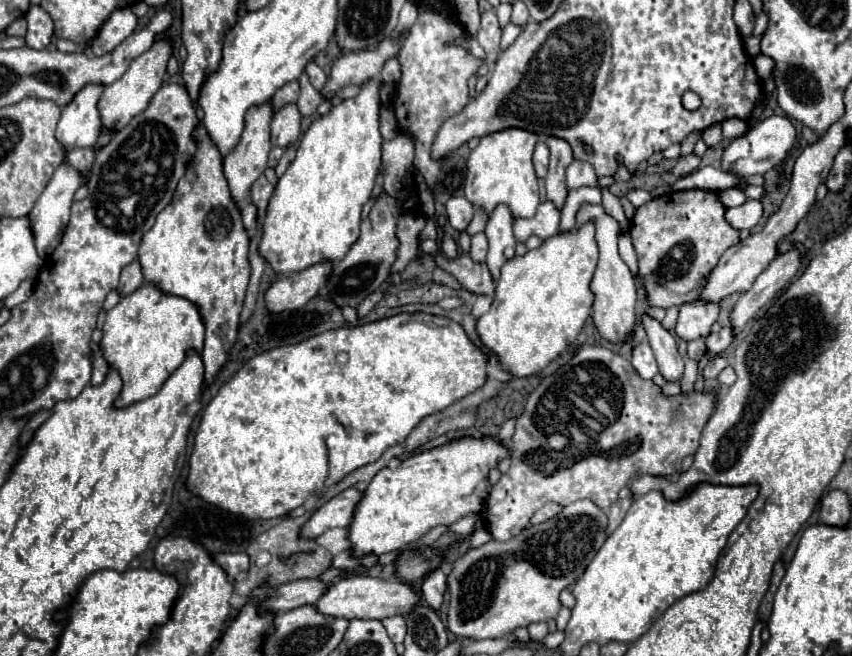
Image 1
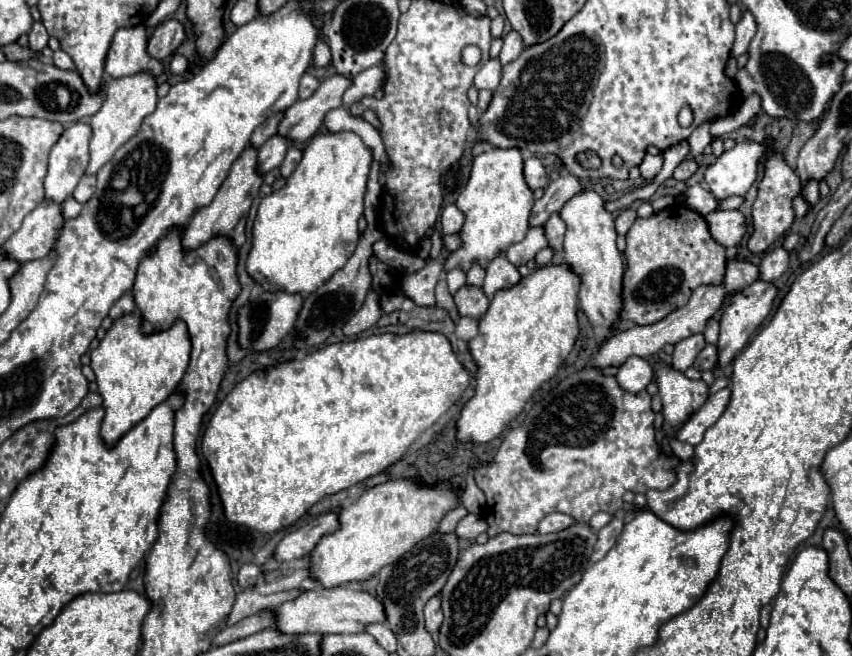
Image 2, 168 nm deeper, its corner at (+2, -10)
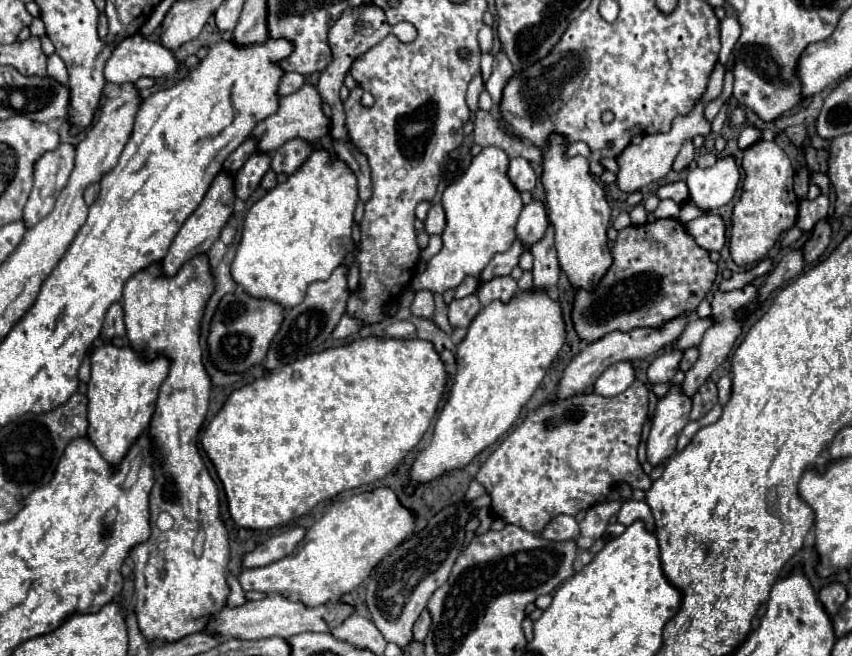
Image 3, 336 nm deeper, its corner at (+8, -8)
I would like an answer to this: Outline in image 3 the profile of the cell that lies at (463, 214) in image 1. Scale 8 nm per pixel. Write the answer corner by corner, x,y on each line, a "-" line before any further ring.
433,203
429,209
429,215
425,219
425,231
429,235
441,235
445,225
447,225
447,219
445,219
445,211
443,211
441,203

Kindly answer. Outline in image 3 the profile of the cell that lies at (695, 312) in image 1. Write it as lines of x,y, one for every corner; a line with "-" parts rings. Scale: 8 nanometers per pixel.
673,349
673,351
667,351
663,355
659,355
651,365
649,365
649,381
651,383
669,383
675,375
675,371
679,369
679,363
681,363
681,357
683,357
683,351
681,349

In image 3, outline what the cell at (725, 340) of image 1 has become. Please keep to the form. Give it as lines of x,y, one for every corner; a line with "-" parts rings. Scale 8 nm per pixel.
691,347
691,349
687,349
687,351
683,353
683,361
681,361
679,369
681,369
681,371
687,371
687,369
691,369
691,365
693,365
697,359
699,359
699,349
697,349
697,347

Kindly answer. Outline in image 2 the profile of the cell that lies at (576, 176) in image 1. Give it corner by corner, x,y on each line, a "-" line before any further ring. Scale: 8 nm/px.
565,173
559,179
555,179
551,185
545,187
545,195
541,199
535,201
531,217
529,217
529,225
531,227
543,227
547,223
547,219
561,211
561,207
565,205
565,201
569,201
573,195
577,195
577,191
581,191
581,183
577,177

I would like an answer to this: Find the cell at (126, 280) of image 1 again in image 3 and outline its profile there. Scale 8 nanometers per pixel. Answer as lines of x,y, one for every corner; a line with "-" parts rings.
113,303
105,315
105,323
101,329
103,339
113,339
125,335
125,323
123,323
123,307
121,303

